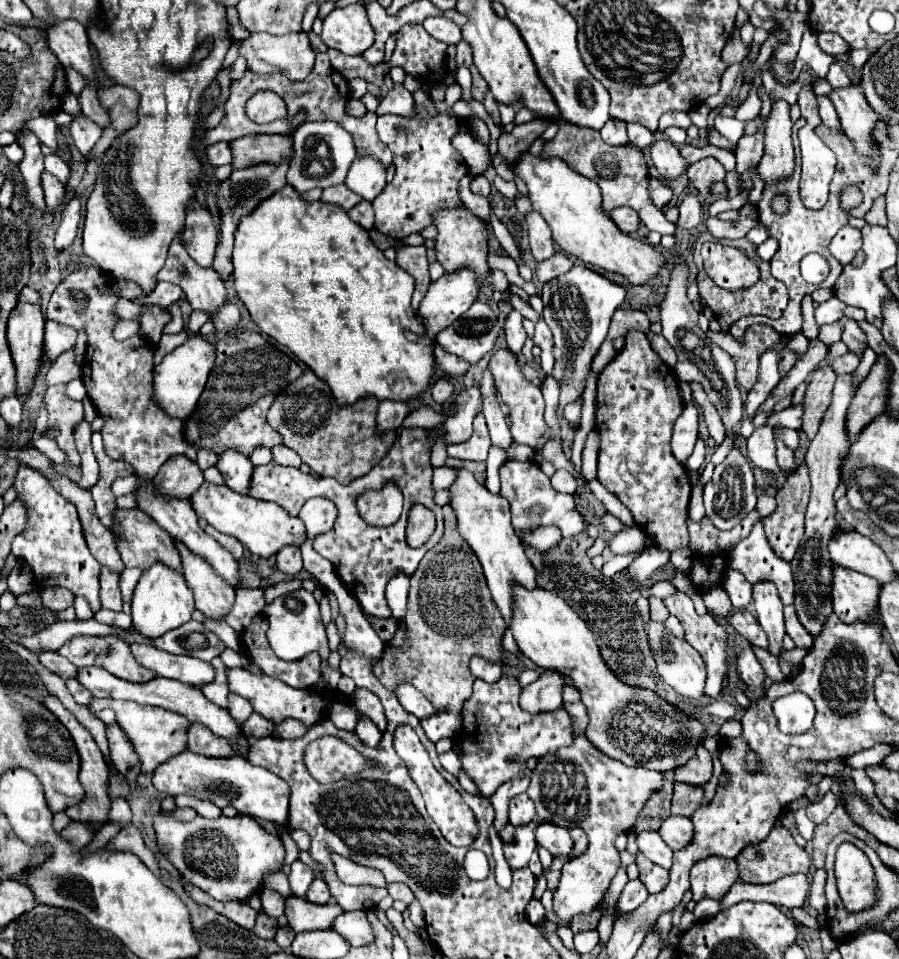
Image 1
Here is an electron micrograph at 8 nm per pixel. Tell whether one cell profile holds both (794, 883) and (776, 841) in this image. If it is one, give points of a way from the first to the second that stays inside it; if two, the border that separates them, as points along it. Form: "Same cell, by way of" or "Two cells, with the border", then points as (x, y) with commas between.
Two cells, with the border (738, 879), (741, 882), (751, 884), (770, 884), (771, 882), (775, 882), (775, 880), (779, 880), (779, 878), (788, 876), (789, 874), (807, 874)

